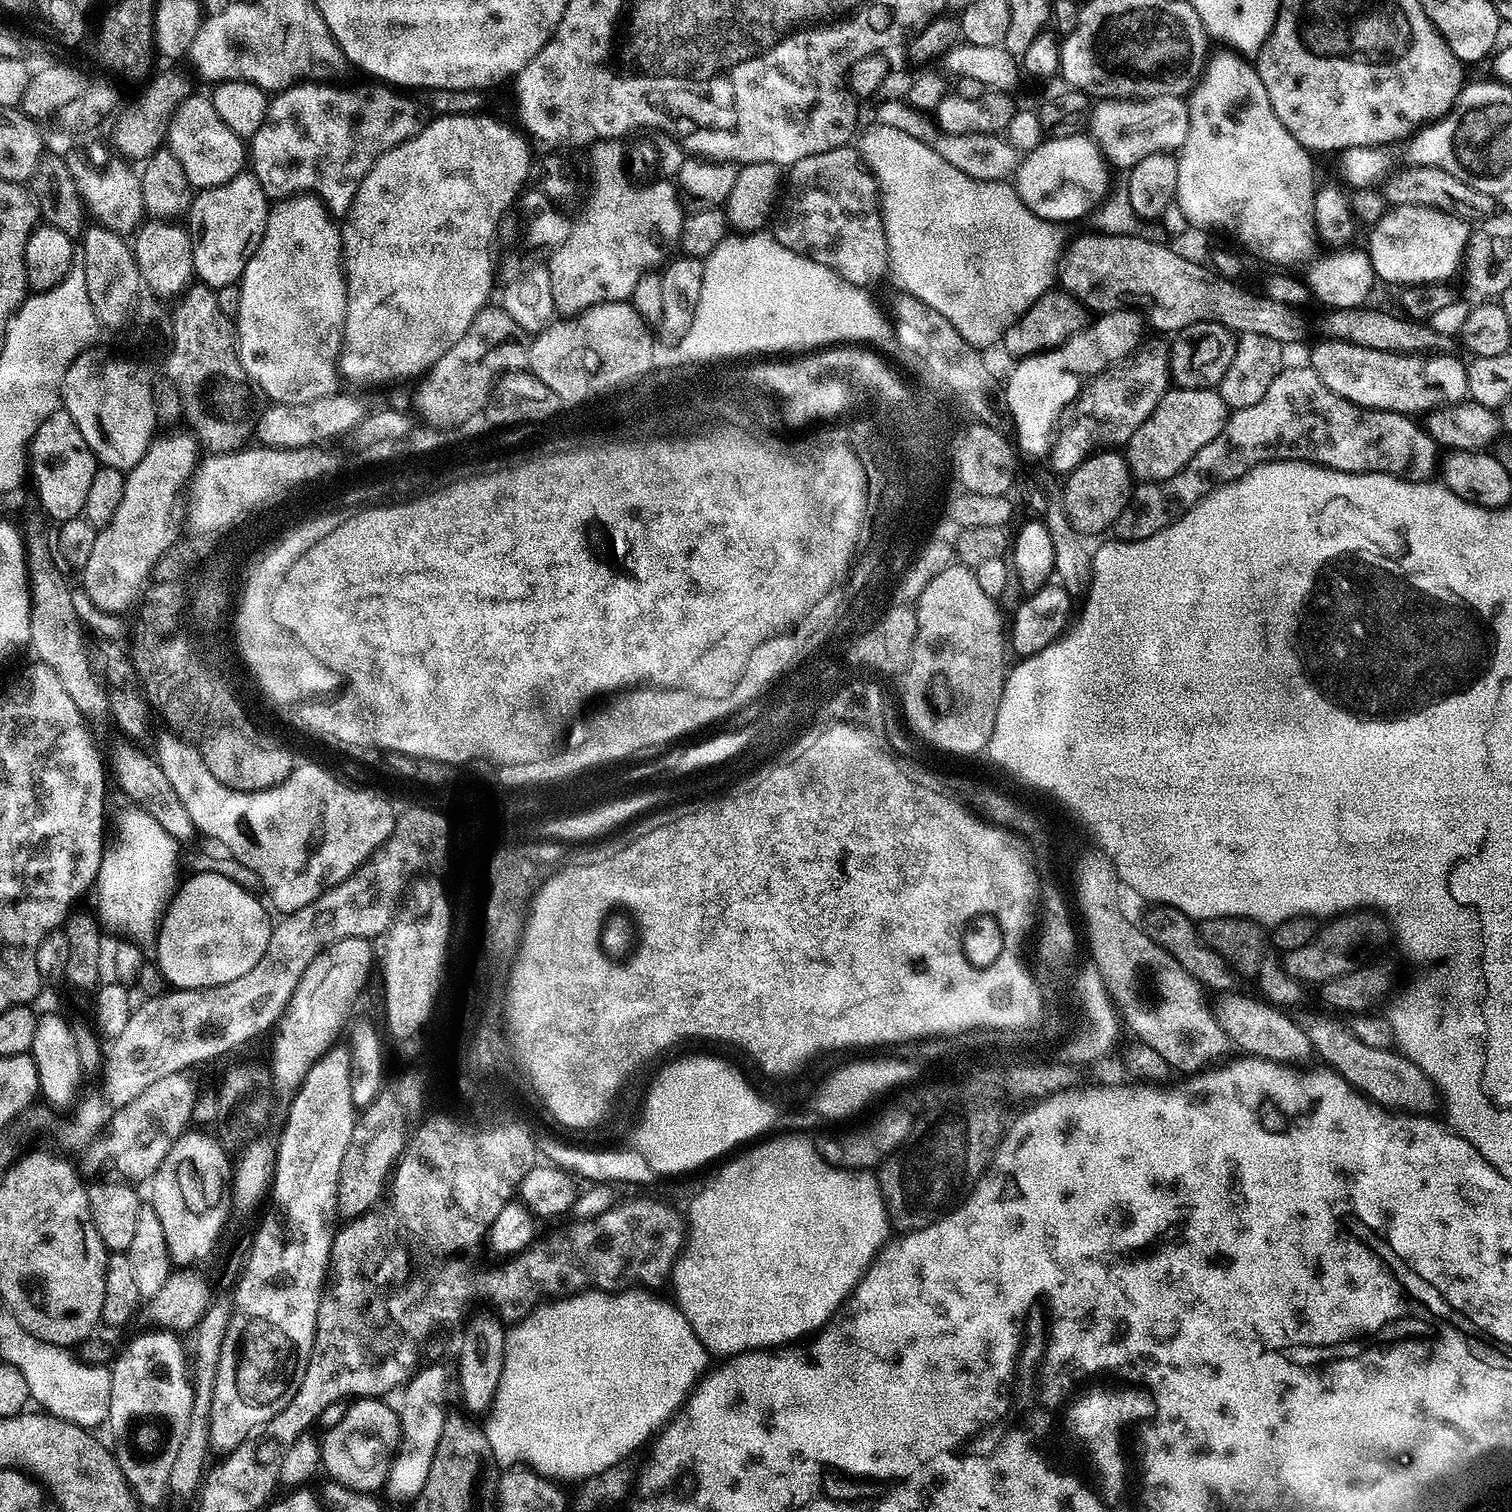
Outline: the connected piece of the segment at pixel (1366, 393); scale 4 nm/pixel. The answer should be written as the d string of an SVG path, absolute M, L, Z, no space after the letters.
M1321 339L1320 344L1312 348L1311 368L1318 378L1334 394L1346 398L1363 408L1377 408L1383 412L1402 412L1405 414L1426 414L1433 408L1441 408L1446 404L1458 404L1468 396L1466 382L1466 364L1456 356L1436 356L1440 354L1409 354L1406 352L1383 352L1370 350L1366 346L1358 346L1341 340Z

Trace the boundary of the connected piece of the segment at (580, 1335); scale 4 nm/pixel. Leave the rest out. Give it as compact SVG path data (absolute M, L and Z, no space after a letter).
M580 1290L563 1298L552 1298L535 1307L524 1320L511 1325L504 1338L504 1361L502 1378L498 1378L498 1390L492 1399L492 1407L486 1413L482 1427L490 1442L492 1457L500 1466L527 1466L539 1476L546 1476L553 1482L576 1480L583 1482L589 1476L605 1472L610 1466L623 1464L644 1443L647 1445L663 1429L664 1425L684 1406L692 1389L700 1382L701 1376L709 1371L710 1354L702 1346L698 1334L686 1322L686 1318L671 1299L663 1300L652 1290Z

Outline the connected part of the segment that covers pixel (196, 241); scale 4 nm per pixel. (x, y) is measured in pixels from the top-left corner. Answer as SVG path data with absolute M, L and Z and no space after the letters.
M251 171L239 172L222 186L197 191L188 208L186 231L192 238L192 270L195 279L215 290L235 284L246 270L246 262L264 237L270 201Z

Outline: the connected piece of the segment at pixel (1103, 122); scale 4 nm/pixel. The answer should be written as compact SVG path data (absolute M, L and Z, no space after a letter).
M1178 95L1144 100L1103 100L1097 105L1089 113L1088 128L1100 152L1114 168L1127 170L1150 154L1177 151L1189 133L1188 103Z

